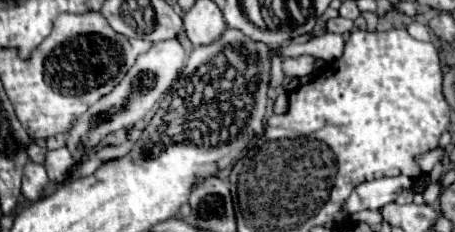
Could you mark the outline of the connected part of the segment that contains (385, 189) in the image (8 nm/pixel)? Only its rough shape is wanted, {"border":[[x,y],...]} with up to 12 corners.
{"border":[[407,177],[361,183],[343,203],[345,213],[379,209],[413,185]]}

